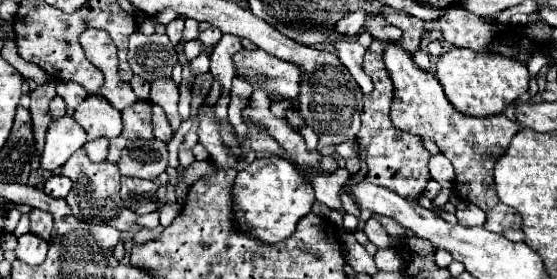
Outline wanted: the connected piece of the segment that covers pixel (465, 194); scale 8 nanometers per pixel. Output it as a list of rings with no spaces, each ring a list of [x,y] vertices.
[[[389,42],[383,50],[383,62],[389,72],[389,78],[393,82],[393,104],[391,104],[391,122],[403,132],[409,134],[421,134],[429,136],[441,150],[443,156],[447,156],[455,168],[455,186],[459,200],[471,202],[479,206],[487,214],[485,230],[503,234],[507,228],[521,228],[521,216],[517,210],[505,206],[499,202],[493,182],[493,160],[499,160],[509,140],[521,130],[519,126],[513,126],[513,122],[505,114],[495,114],[489,118],[473,118],[465,116],[455,110],[453,104],[447,102],[447,96],[443,94],[443,86],[439,84],[437,76],[429,70],[421,70],[413,60],[411,54],[401,50],[397,44]]]

